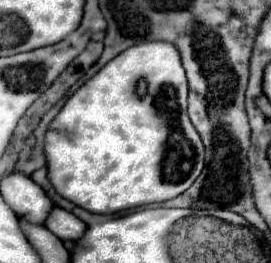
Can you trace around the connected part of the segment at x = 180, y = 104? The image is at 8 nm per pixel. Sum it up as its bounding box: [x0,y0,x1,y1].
[45,40,203,212]

